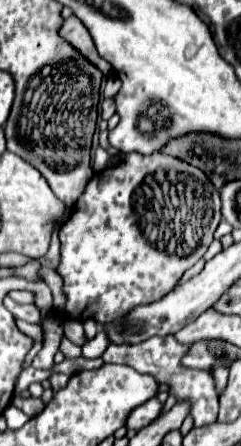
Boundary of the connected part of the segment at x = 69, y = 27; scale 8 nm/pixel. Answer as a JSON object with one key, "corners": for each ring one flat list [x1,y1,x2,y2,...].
{"corners":[[76,16,66,18,66,22,64,22,64,26,62,26,62,34,64,34,64,38,66,38,70,44,74,44,92,64,96,64,104,74,108,74,108,72,112,70,112,66,98,54,94,42,92,42,92,36,90,36,88,28,84,28,82,20,78,20]]}

